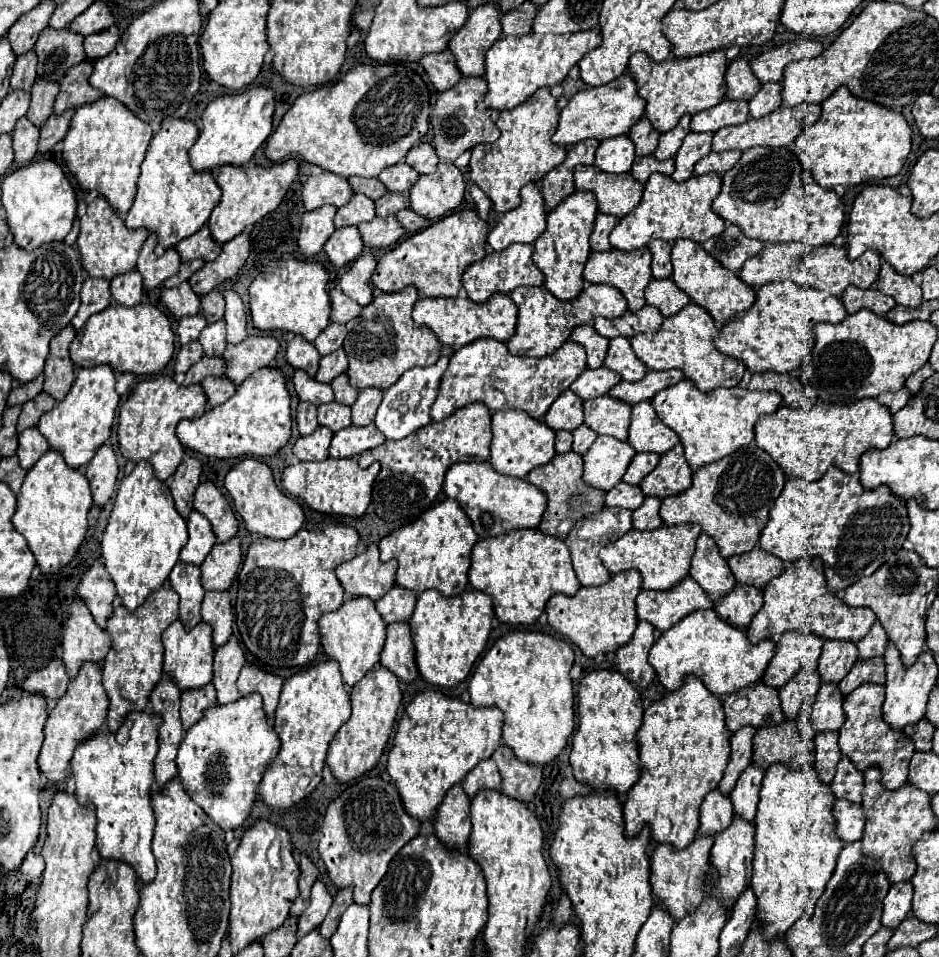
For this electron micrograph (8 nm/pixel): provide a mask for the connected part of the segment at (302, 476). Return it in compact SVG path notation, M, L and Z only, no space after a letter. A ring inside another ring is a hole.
M328 458L324 462L298 462L284 470L282 484L292 496L298 496L316 512L358 518L366 512L368 504L372 502L372 484L374 484L374 478L378 476L378 470L380 470L380 464L376 462L366 470L362 470L356 460Z

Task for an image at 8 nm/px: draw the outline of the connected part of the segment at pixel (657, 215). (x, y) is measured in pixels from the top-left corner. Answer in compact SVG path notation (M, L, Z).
M652 174L644 186L644 196L640 200L640 204L628 214L624 216L616 228L612 230L610 234L610 244L612 248L616 250L624 250L624 252L630 252L630 250L638 250L638 248L644 248L650 240L666 240L666 242L674 242L678 238L690 238L694 242L704 242L716 234L720 234L724 230L724 220L720 220L720 216L716 216L710 208L712 200L720 194L720 186L722 186L722 180L718 174L704 174L704 176L692 176L688 182L674 182L670 176L660 176L660 174Z

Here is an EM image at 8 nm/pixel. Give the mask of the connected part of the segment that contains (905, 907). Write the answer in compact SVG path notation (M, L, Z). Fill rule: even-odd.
M894 884L884 898L884 912L882 912L882 926L896 930L898 924L910 914L912 908L912 884Z

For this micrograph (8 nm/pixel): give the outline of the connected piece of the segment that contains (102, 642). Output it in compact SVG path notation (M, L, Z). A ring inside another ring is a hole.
M74 600L62 636L62 660L70 680L76 678L84 662L104 662L110 648L110 634L102 630L92 616L88 616L88 608L84 608L84 604Z

